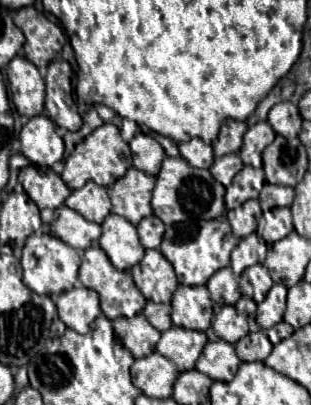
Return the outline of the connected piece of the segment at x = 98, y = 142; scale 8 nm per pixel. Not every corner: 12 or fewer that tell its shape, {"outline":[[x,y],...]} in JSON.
{"outline":[[111,122],[95,128],[65,160],[75,190],[111,186],[131,166],[129,144]]}

